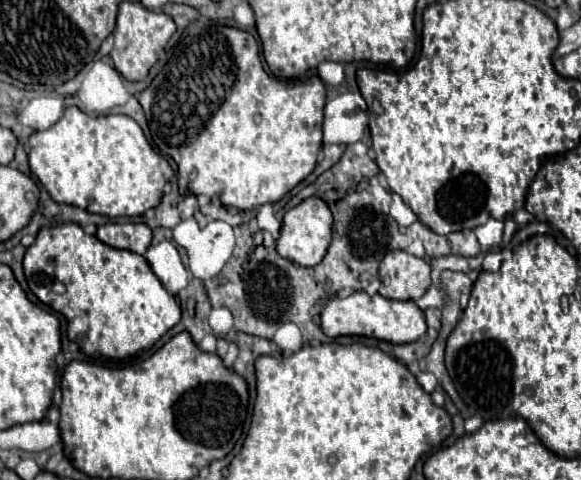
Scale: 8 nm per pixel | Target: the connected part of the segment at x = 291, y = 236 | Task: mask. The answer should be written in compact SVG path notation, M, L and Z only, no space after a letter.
M307 198L303 200L299 206L291 208L285 218L283 218L283 226L281 226L281 236L277 240L277 252L279 256L283 256L285 260L291 260L299 266L317 266L331 242L331 210L327 208L327 204L321 198Z

